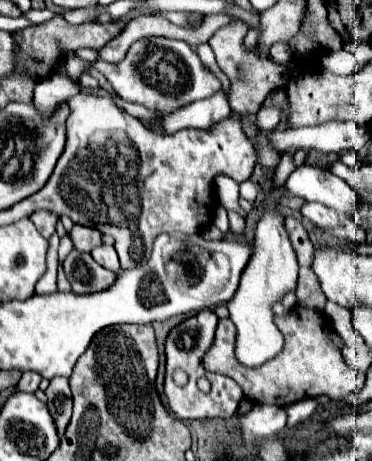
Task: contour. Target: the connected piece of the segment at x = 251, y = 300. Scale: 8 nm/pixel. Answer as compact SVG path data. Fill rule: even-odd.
M269 184L267 198L263 200L263 214L257 222L255 228L255 246L253 254L249 258L249 264L243 270L239 290L235 296L227 302L229 308L229 318L233 320L237 328L237 360L245 366L261 366L263 362L275 358L281 348L283 348L283 338L281 332L277 332L277 326L273 326L273 312L271 306L273 302L279 302L279 298L295 290L297 286L297 256L291 246L289 234L285 230L285 216L277 208L281 200L281 188L277 184Z

